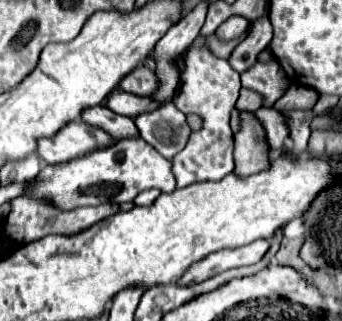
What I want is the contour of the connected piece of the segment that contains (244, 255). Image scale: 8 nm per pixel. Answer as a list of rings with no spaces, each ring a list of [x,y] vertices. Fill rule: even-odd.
[[[256,240],[254,244],[248,244],[248,246],[242,246],[242,248],[214,252],[214,254],[202,258],[200,262],[196,262],[194,266],[190,266],[184,272],[184,276],[178,280],[178,286],[198,284],[202,280],[208,280],[210,276],[216,276],[218,272],[256,264],[266,254],[268,248],[270,248],[268,240]]]

